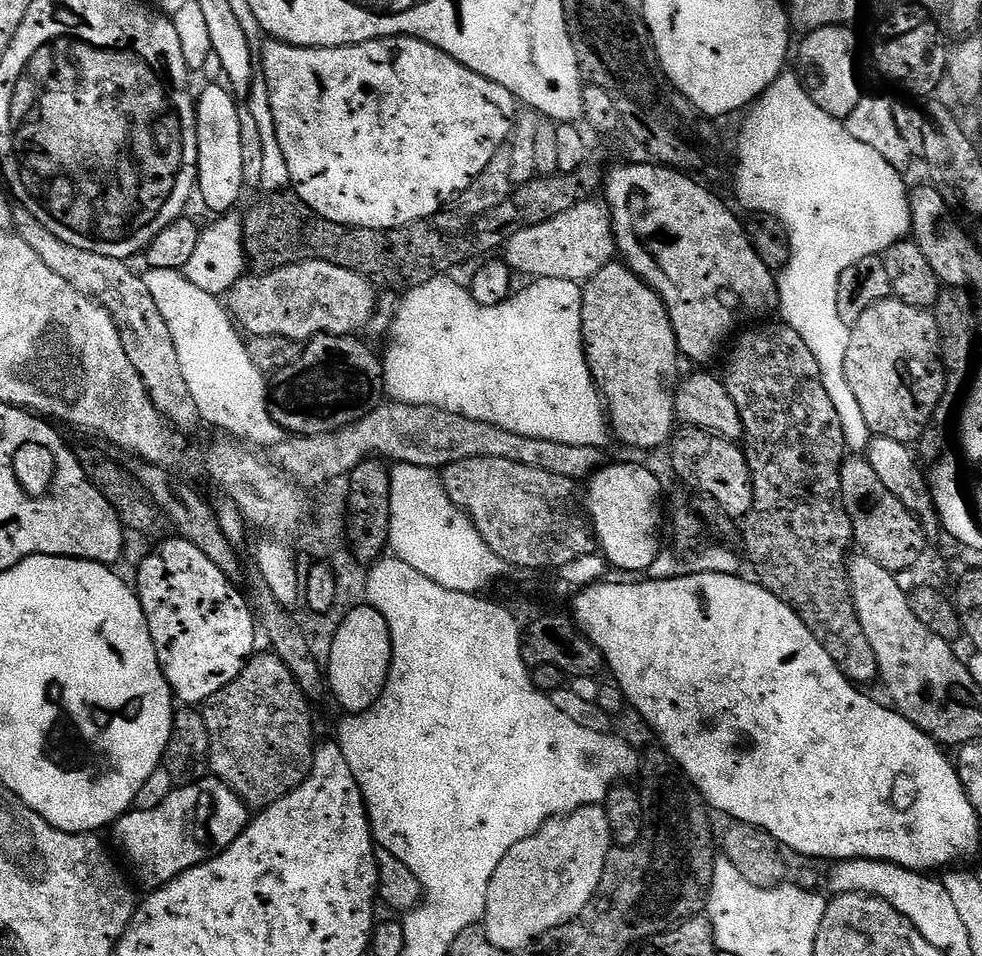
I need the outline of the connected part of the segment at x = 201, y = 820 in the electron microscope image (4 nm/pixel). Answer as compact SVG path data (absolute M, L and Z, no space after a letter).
M203 783L185 784L173 787L172 793L165 798L161 804L156 804L153 808L148 808L145 812L129 810L116 821L114 831L116 831L116 844L124 851L124 856L128 859L128 864L132 867L132 872L136 875L136 880L144 890L155 890L163 888L174 878L178 878L183 872L190 871L203 864L213 854L226 849L234 842L237 834L244 829L245 824L250 819L249 809L239 800L235 794L216 786L211 792L208 788L203 788Z

